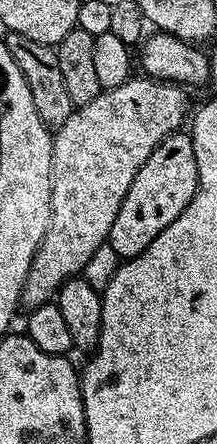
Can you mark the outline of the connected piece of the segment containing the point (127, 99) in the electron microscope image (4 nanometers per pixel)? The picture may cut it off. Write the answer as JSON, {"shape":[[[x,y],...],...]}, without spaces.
{"shape":[[[131,78],[125,84],[105,89],[96,98],[92,98],[92,102],[75,107],[73,114],[68,118],[68,122],[61,124],[53,133],[54,157],[52,158],[52,170],[50,171],[50,225],[40,242],[37,254],[32,258],[32,266],[28,270],[26,288],[23,290],[21,298],[21,303],[27,309],[39,308],[41,304],[51,303],[55,299],[58,287],[66,280],[75,279],[86,267],[88,258],[92,258],[92,254],[96,254],[96,250],[100,250],[100,246],[109,241],[112,222],[116,222],[116,214],[120,214],[120,206],[124,202],[124,194],[128,194],[128,186],[132,186],[132,178],[136,178],[140,166],[144,166],[144,162],[148,162],[148,154],[152,154],[152,150],[156,150],[156,146],[160,146],[162,139],[183,127],[182,119],[186,116],[186,96],[181,92],[183,89],[177,83],[166,83],[163,80],[151,78],[141,79]]]}

